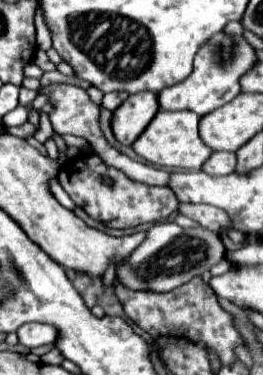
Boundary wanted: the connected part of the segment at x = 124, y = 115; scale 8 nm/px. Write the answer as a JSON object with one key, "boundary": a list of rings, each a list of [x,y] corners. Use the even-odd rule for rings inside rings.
{"boundary":[[[138,92],[128,96],[110,118],[112,132],[116,140],[124,146],[132,146],[132,142],[144,132],[154,114],[158,112],[158,98],[154,92]]]}

